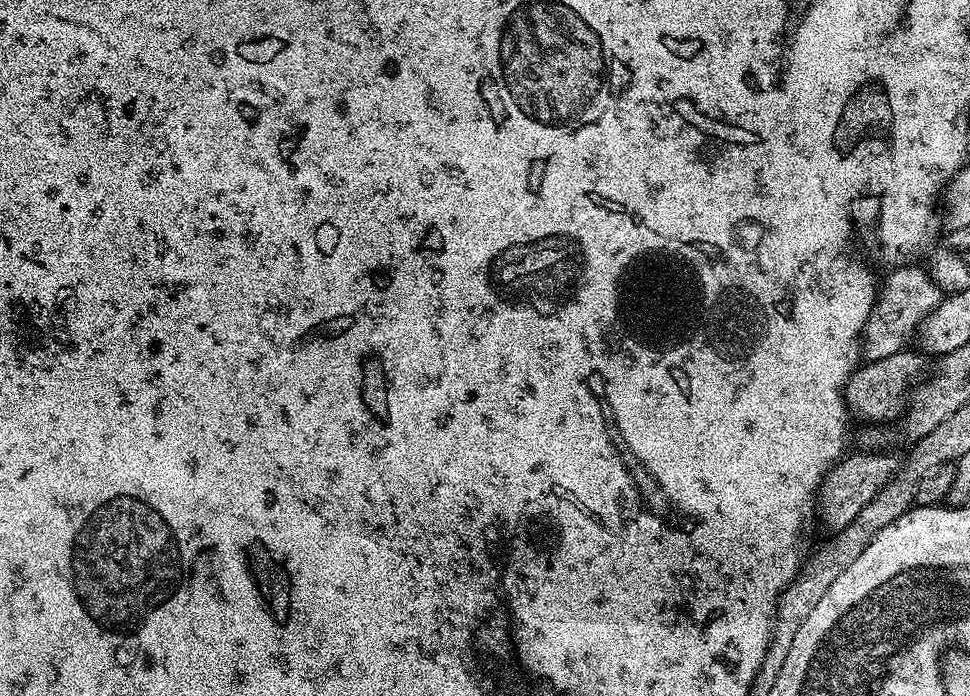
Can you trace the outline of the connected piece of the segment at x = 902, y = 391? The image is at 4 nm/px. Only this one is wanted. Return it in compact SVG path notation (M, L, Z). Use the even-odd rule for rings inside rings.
M905 350L898 354L890 354L886 358L868 360L861 363L848 379L844 387L844 403L848 405L849 413L860 420L868 420L869 425L884 426L892 420L897 421L905 411L906 401L916 387L918 381L925 375L925 357L919 351Z

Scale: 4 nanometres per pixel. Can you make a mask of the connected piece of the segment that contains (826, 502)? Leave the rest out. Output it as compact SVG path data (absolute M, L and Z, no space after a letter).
M888 450L859 451L853 456L848 454L838 460L835 467L824 475L824 481L820 484L818 520L820 516L821 522L828 527L829 533L850 526L850 522L858 518L862 506L866 506L866 502L870 502L870 498L874 498L874 494L878 494L878 490L882 490L882 486L890 483L893 476L896 475L898 460L895 460Z

